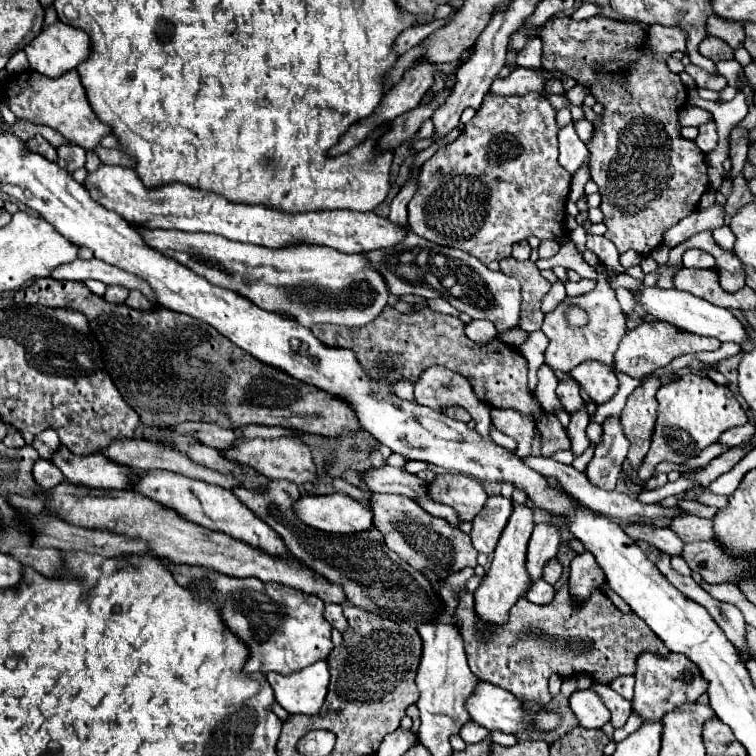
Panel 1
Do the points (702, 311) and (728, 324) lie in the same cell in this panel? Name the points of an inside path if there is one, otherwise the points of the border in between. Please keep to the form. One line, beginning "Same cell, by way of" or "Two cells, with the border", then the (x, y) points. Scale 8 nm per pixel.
Same cell, by way of (715, 318)

